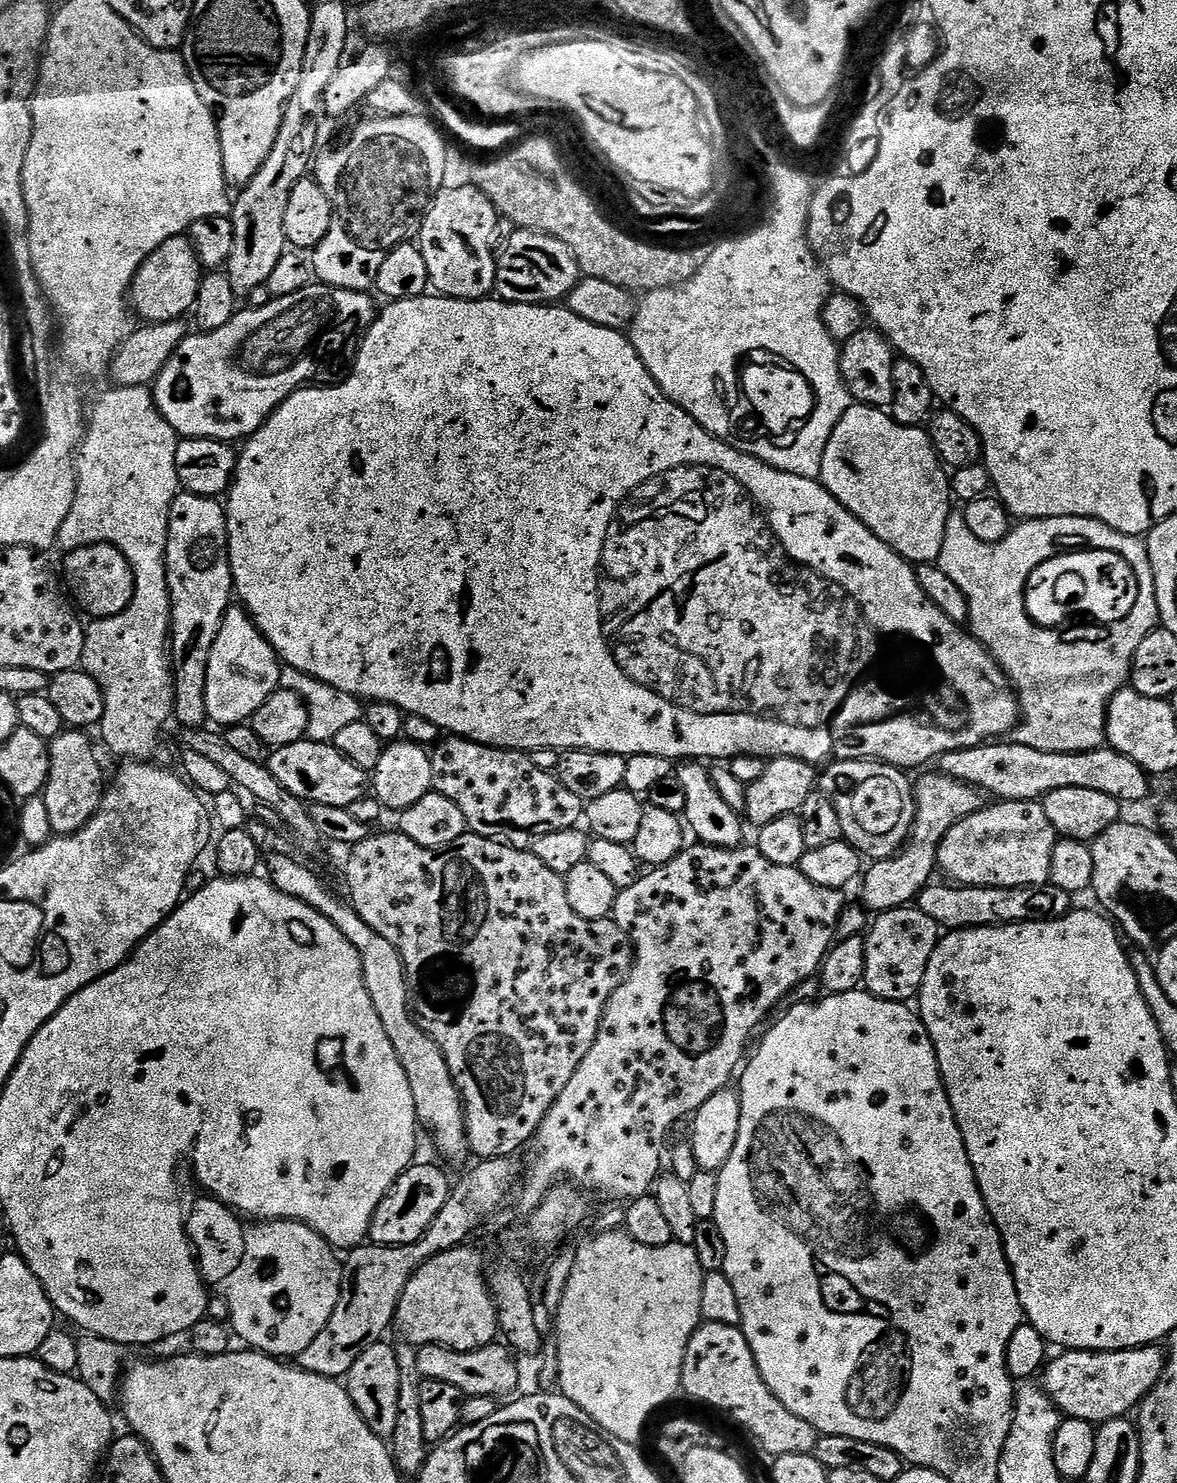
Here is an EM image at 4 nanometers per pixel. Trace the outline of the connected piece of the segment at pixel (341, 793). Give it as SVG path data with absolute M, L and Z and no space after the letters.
M309 738L291 743L290 746L273 749L266 763L278 782L307 804L348 808L367 795L371 785L369 773L350 762L333 743L316 742Z

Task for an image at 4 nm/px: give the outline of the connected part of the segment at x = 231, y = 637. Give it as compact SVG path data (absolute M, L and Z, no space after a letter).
M232 606L222 618L222 630L218 630L218 638L214 638L214 646L210 650L210 666L206 666L206 710L208 720L216 724L240 724L251 721L252 716L274 694L280 685L282 661L270 646L270 642L258 630L252 617L242 606Z

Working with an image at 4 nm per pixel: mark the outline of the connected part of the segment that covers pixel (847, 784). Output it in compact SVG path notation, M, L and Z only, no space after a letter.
M878 760L831 761L819 775L819 789L829 796L832 805L838 811L843 839L847 840L860 855L866 857L869 861L875 862L895 856L907 843L907 839L911 835L913 818L916 816L916 799L913 783L906 776L907 773L903 769Z

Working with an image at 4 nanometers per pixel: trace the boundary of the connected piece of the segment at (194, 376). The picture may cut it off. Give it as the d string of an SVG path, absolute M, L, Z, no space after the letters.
M313 282L294 294L273 298L266 306L258 306L257 308L248 306L237 311L236 316L230 318L230 322L226 322L226 326L218 326L218 330L193 331L182 342L182 346L178 346L178 350L174 350L170 362L166 362L166 366L162 366L158 378L154 381L157 410L162 414L162 418L166 418L166 422L170 422L170 426L176 431L177 437L194 440L223 440L225 442L237 442L236 440L240 439L240 441L243 441L245 438L254 435L272 417L276 407L282 402L286 402L286 398L290 398L301 386L311 385L315 381L312 379L319 372L326 371L331 364L336 364L339 360L351 361L355 357L356 353L360 351L360 344L364 340L364 335L368 333L370 326L376 321L378 304L375 304L370 297L371 295L368 292L331 288L329 284Z

